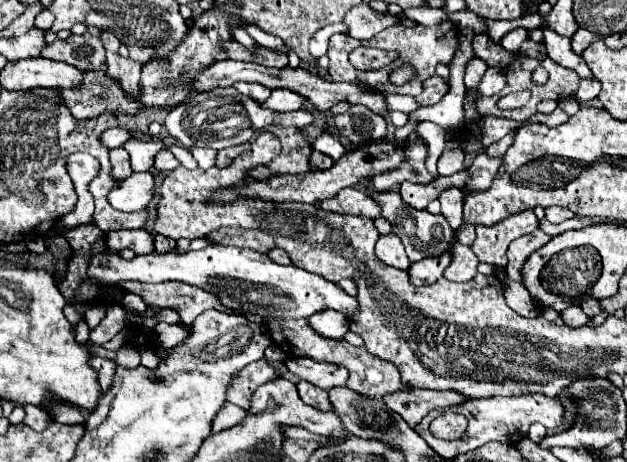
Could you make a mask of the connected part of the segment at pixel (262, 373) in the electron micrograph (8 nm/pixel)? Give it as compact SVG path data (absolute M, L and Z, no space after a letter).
M266 359L254 361L254 363L246 365L242 371L238 371L238 375L234 375L234 379L230 381L230 387L226 389L226 401L234 403L242 409L248 409L252 393L262 383L268 383L274 377L276 377L276 371L268 365Z

